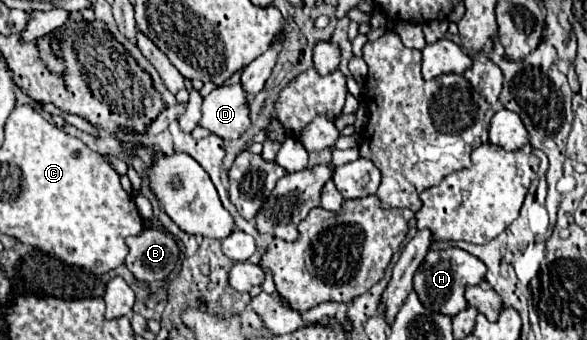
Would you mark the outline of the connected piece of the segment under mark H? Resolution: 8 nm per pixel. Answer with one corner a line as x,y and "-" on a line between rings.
450,247
444,251
430,251
422,267
414,275
414,291
418,293
420,301
428,305
428,309
436,309
438,313
454,317
460,309
468,305
464,299
464,287
478,285
484,279
484,273
486,273
484,263
462,249

